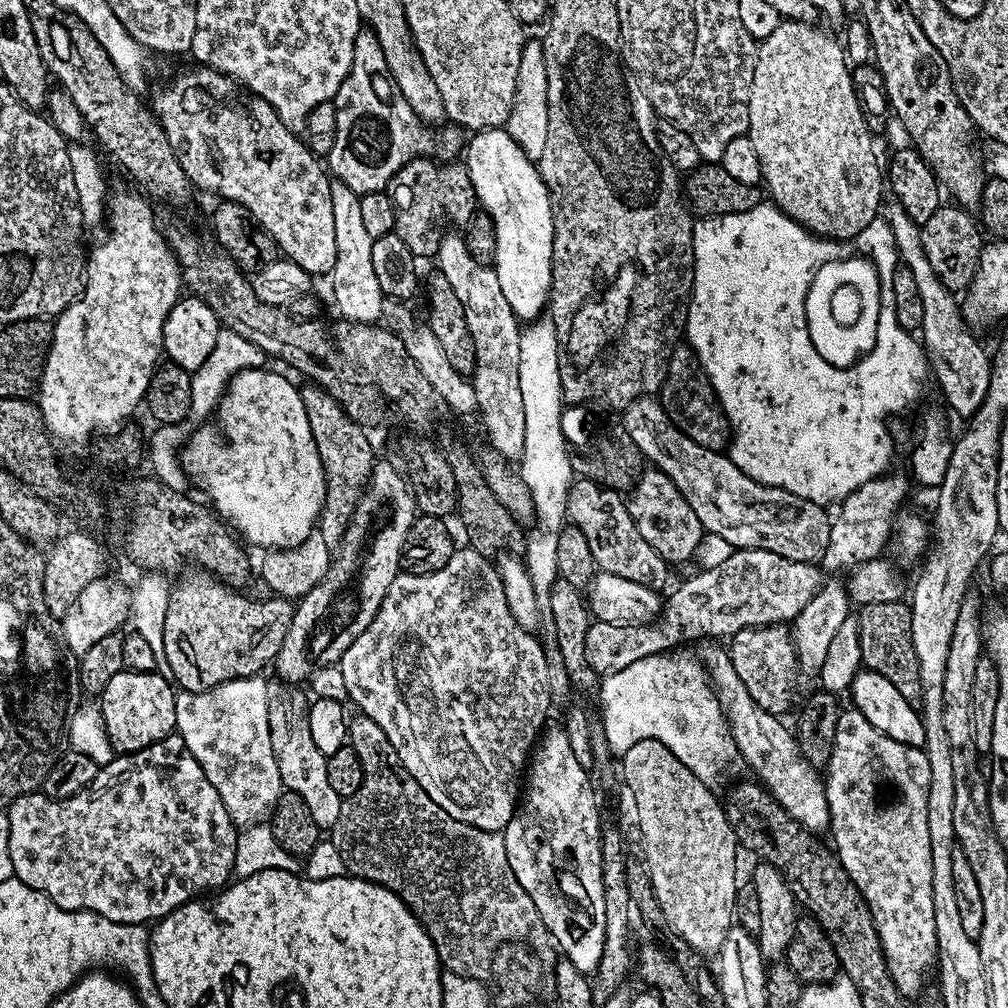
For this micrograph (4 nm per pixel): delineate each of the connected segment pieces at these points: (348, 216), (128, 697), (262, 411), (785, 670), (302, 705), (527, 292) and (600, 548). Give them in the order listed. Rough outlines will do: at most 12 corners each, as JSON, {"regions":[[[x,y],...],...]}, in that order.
{"regions":[[[333,179],[330,273],[345,320],[375,325],[386,297],[360,196]],[[122,671],[99,693],[113,749],[173,735],[177,689],[167,675]],[[228,381],[184,471],[260,550],[317,527],[326,482],[300,388]],[[784,624],[735,632],[742,686],[770,714],[792,704],[798,673]],[[268,680],[280,783],[321,830],[338,822],[328,757],[314,746],[303,687]],[[508,133],[466,144],[496,231],[498,282],[532,322],[552,291],[554,218],[540,169]],[[577,479],[567,519],[599,571],[663,589],[670,565],[617,489]]]}

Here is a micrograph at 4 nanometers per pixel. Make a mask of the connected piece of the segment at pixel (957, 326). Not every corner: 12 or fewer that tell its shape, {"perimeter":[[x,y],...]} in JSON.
{"perimeter":[[895,198],[887,231],[922,298],[919,331],[944,400],[982,406],[994,363],[934,274]]}

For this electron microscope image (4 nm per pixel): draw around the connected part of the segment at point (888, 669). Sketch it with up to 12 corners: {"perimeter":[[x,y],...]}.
{"perimeter":[[907,603],[859,609],[861,665],[919,705]]}

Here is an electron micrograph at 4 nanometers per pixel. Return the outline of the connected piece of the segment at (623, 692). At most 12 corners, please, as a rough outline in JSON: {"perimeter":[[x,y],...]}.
{"perimeter":[[680,651],[603,677],[616,758],[662,742],[703,784],[738,760],[705,665]]}

